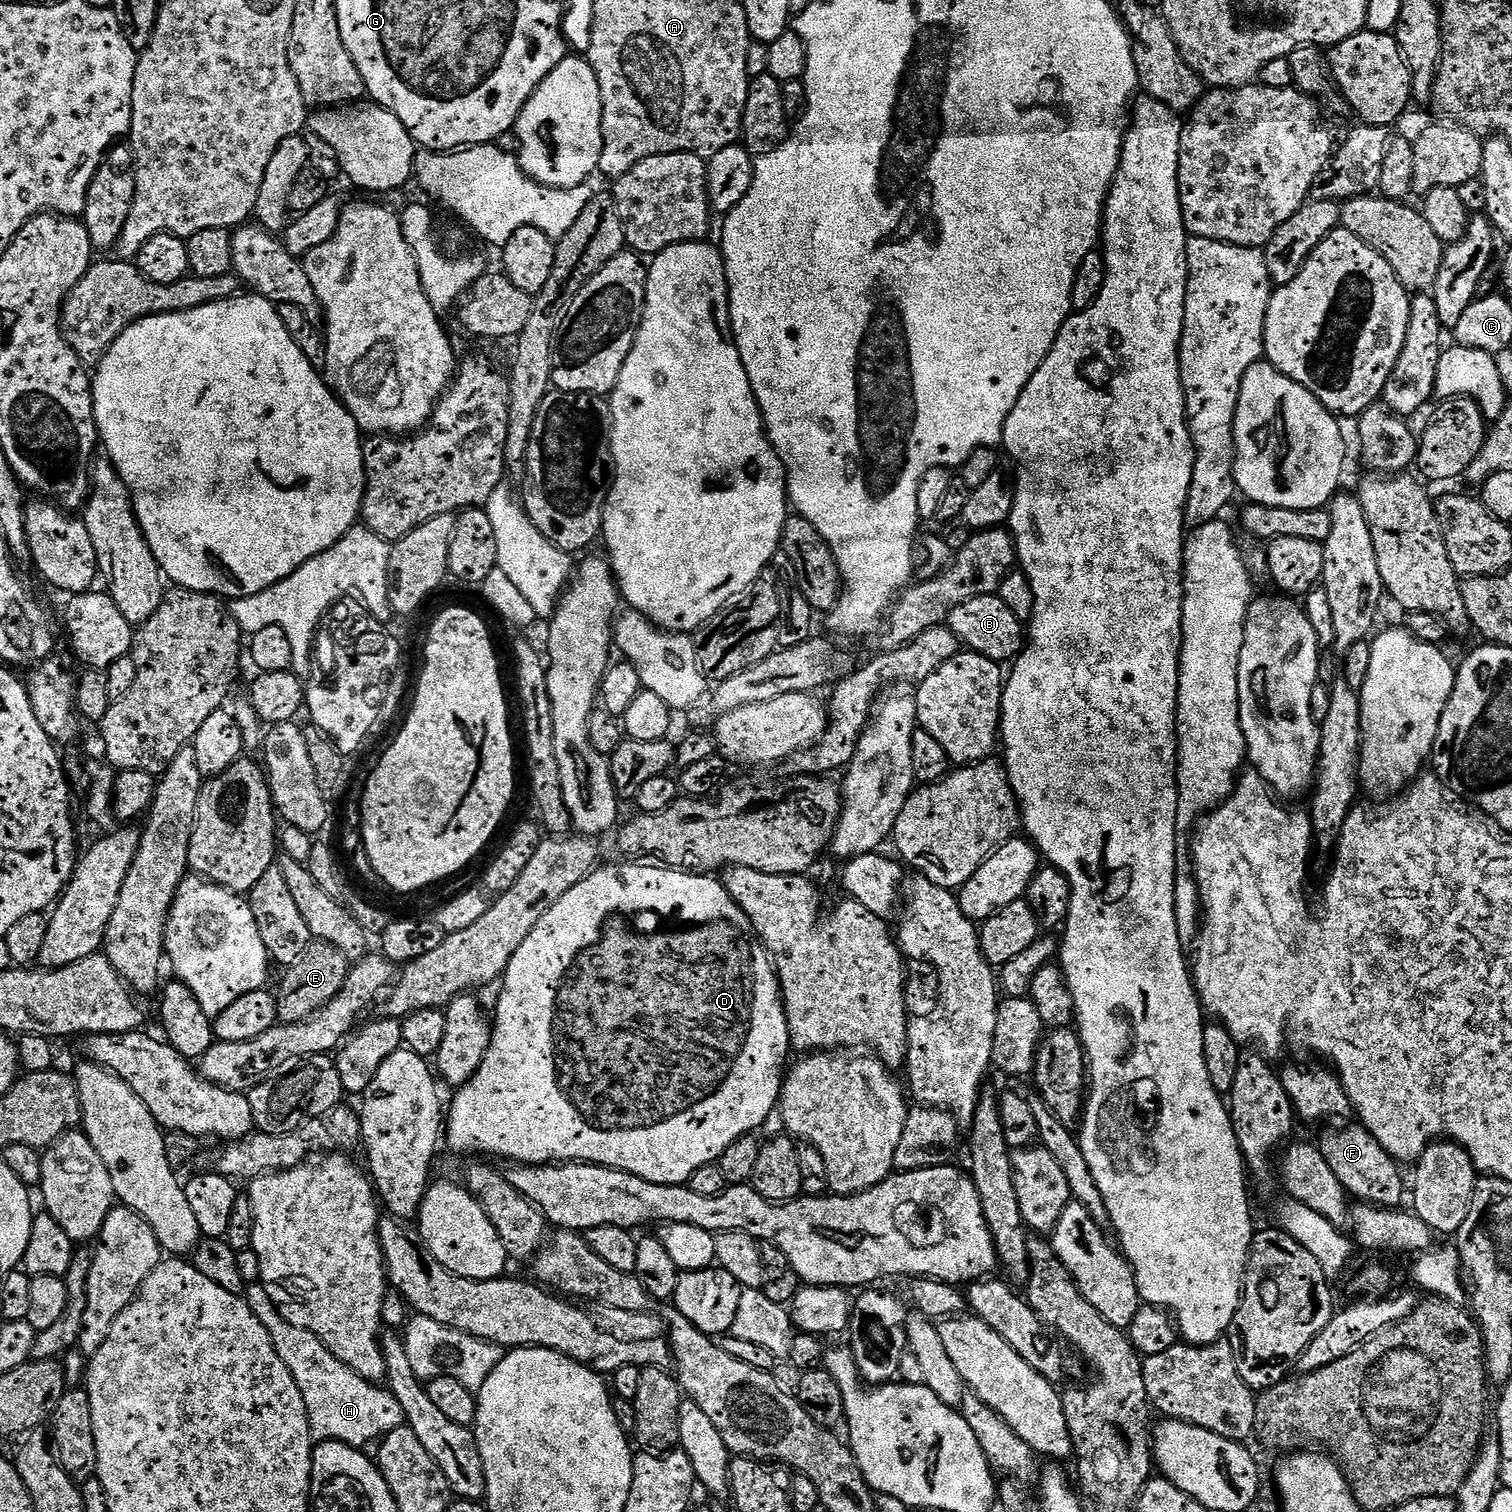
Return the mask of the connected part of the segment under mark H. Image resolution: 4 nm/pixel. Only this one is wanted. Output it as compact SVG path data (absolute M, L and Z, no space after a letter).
M263 1284L247 1285L246 1299L250 1310L254 1310L262 1326L266 1326L274 1342L274 1350L278 1350L278 1358L282 1358L290 1374L294 1374L294 1382L298 1382L298 1390L302 1390L302 1398L306 1402L312 1435L317 1441L341 1440L353 1448L363 1449L364 1444L371 1440L379 1441L401 1427L402 1413L396 1395L379 1383L363 1380L357 1372L350 1370L350 1366L334 1358L329 1348L318 1336L310 1334L310 1330L302 1330L286 1322L276 1303L264 1293Z

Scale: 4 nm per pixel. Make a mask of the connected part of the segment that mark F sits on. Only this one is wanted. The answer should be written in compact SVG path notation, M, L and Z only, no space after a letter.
M1353 1122L1349 1128L1344 1126L1328 1126L1318 1139L1318 1147L1322 1158L1330 1170L1334 1170L1338 1182L1342 1182L1345 1192L1353 1201L1364 1201L1379 1208L1399 1209L1404 1200L1404 1176L1400 1173L1401 1165L1389 1156L1386 1150L1366 1130L1363 1124Z

